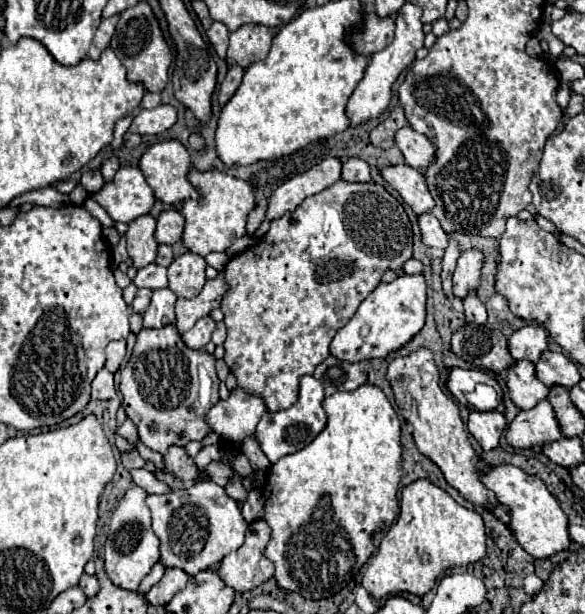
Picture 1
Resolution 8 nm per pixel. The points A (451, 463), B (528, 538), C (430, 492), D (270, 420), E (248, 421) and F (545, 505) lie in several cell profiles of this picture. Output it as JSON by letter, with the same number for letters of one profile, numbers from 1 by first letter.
{"A":1,"B":2,"C":3,"D":4,"E":5,"F":2}

